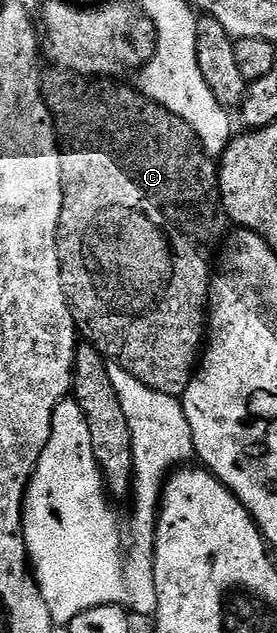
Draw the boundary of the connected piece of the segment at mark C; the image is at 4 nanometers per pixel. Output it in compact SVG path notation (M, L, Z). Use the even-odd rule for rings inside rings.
M54 67L41 76L42 97L46 101L49 113L52 114L52 125L56 129L56 138L60 144L60 160L62 161L62 189L64 200L62 201L62 217L56 230L56 244L58 245L58 257L60 258L60 272L62 273L62 285L68 298L68 305L72 308L72 316L76 322L76 330L85 340L90 341L91 346L100 350L105 360L117 363L133 374L136 380L144 383L150 389L161 391L167 395L177 397L184 396L193 381L194 372L198 367L198 360L202 355L202 348L206 343L206 324L210 319L210 292L212 290L212 277L214 274L214 260L225 242L230 231L230 220L224 212L224 202L220 196L220 173L218 163L213 156L206 153L198 133L182 121L170 109L155 103L148 98L143 91L135 86L124 88L118 97L118 110L116 110L116 125L108 127L102 121L107 119L105 111L116 103L116 95L112 92L113 83L108 79L96 77L96 85L82 85L74 87L70 91L70 105L62 101L60 85L64 81L64 70Z

